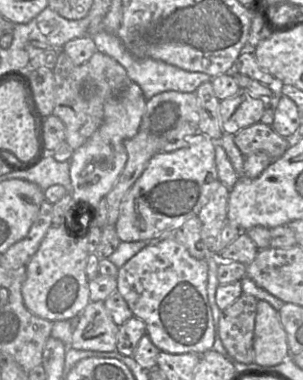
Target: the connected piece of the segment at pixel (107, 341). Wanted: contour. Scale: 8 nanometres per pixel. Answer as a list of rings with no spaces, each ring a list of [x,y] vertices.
[[[102,301],[90,302],[77,316],[68,348],[116,351],[117,325]]]

